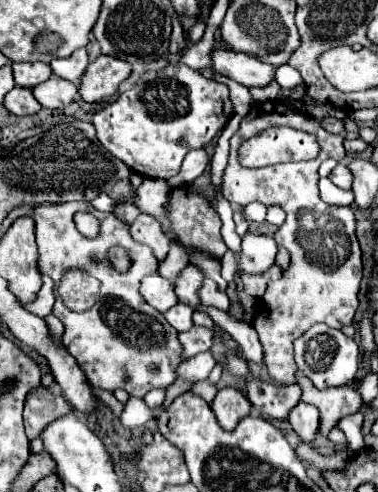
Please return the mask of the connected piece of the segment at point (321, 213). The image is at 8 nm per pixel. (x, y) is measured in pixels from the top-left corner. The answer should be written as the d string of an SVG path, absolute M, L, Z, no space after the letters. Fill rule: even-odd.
M281 101L255 103L251 107L249 115L241 121L239 131L231 137L229 165L227 165L225 175L223 175L223 195L225 195L225 199L229 201L233 210L238 207L244 208L251 202L259 201L263 205L281 205L283 211L287 213L287 221L283 223L281 229L277 229L275 241L277 241L277 245L281 243L289 251L291 261L289 261L289 267L285 269L283 277L277 279L277 281L271 281L267 285L265 295L257 301L255 319L253 319L253 327L255 327L255 331L259 335L259 341L263 345L263 365L269 371L269 375L281 385L297 383L297 377L295 377L297 365L293 361L293 341L301 333L305 333L309 327L313 327L315 323L327 323L329 327L335 327L335 329L351 325L353 323L353 315L355 315L355 311L359 307L357 293L359 293L359 283L361 283L361 249L359 249L359 243L357 243L357 237L355 237L355 215L353 215L353 211L349 207L333 207L333 205L323 203L319 199L319 189L317 189L317 181L319 181L317 169L319 169L319 165L327 159L331 158L339 161L345 156L346 152L343 149L343 137L341 135L331 135L331 133L323 131L321 125L313 117L299 115L299 113L287 109L285 103L281 103ZM283 117L291 117L291 121L289 121L291 127L295 127L299 131L305 131L305 133L311 133L311 135L317 137L319 147L321 147L317 159L301 161L301 163L271 165L271 167L261 167L261 169L241 167L239 161L237 161L237 149L239 149L241 141L251 137L251 135L255 135L257 131L261 131L265 127L281 127L283 125Z

